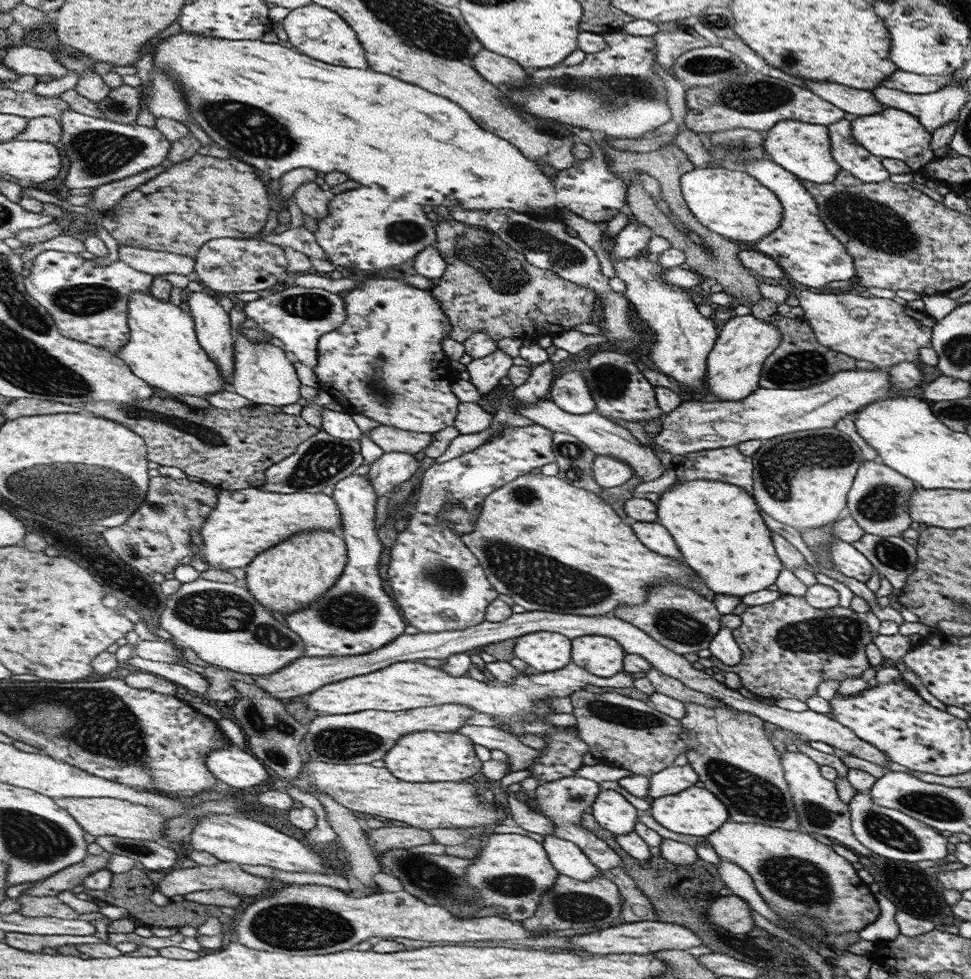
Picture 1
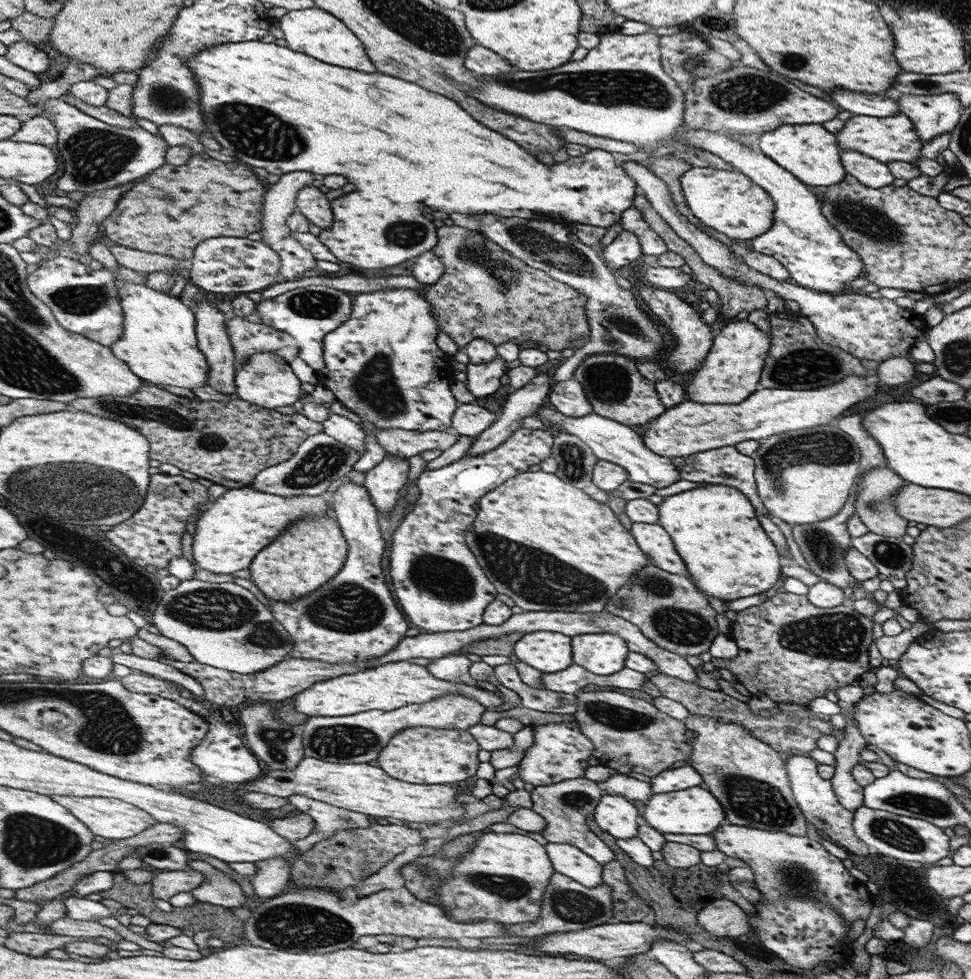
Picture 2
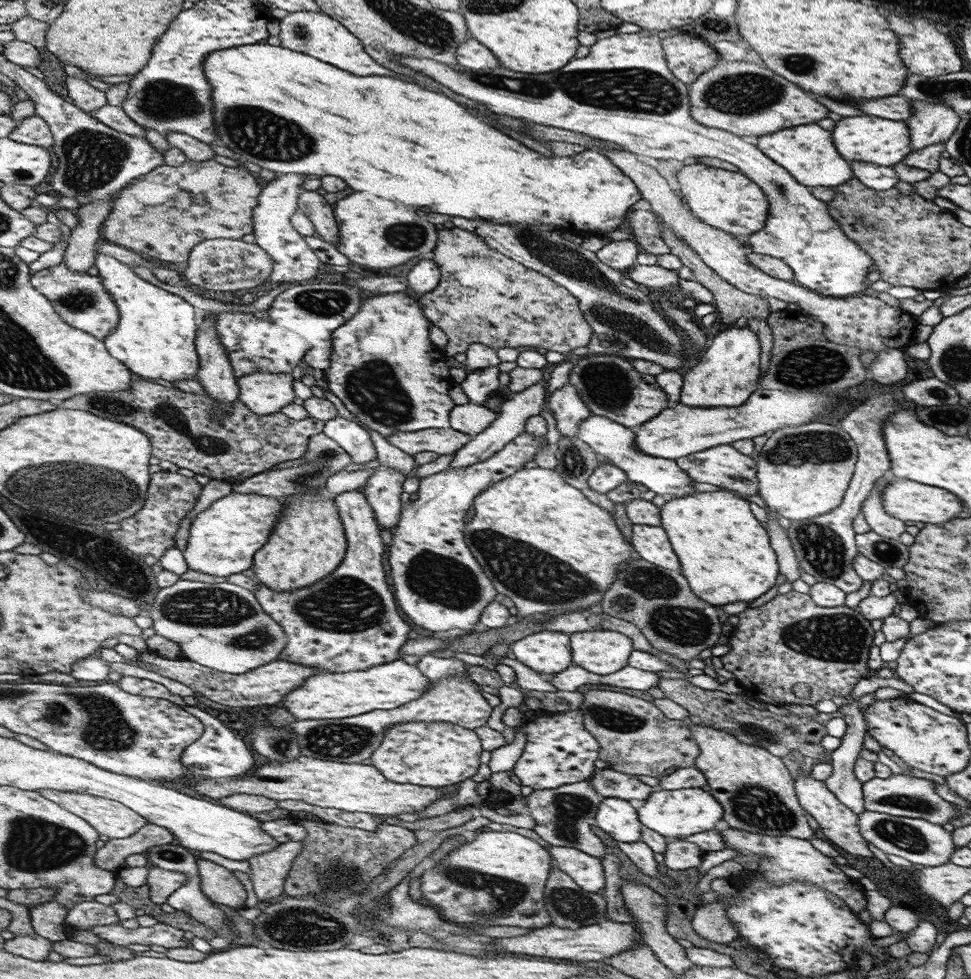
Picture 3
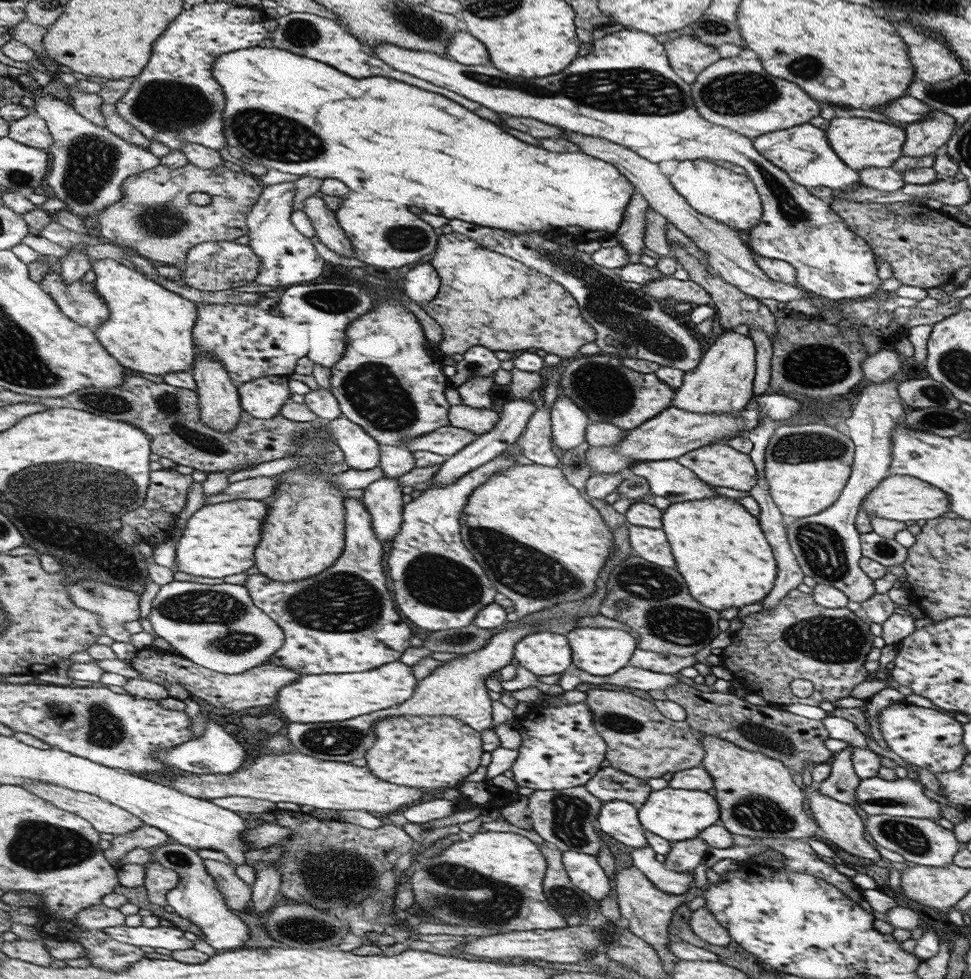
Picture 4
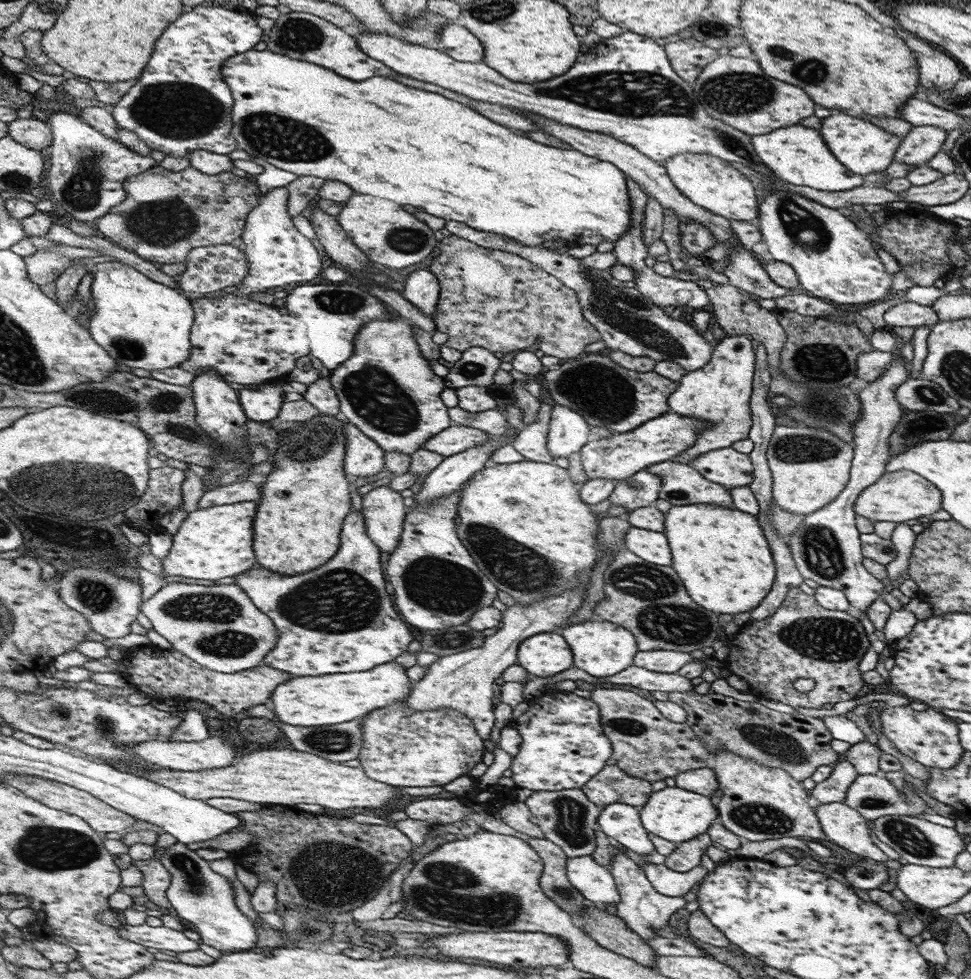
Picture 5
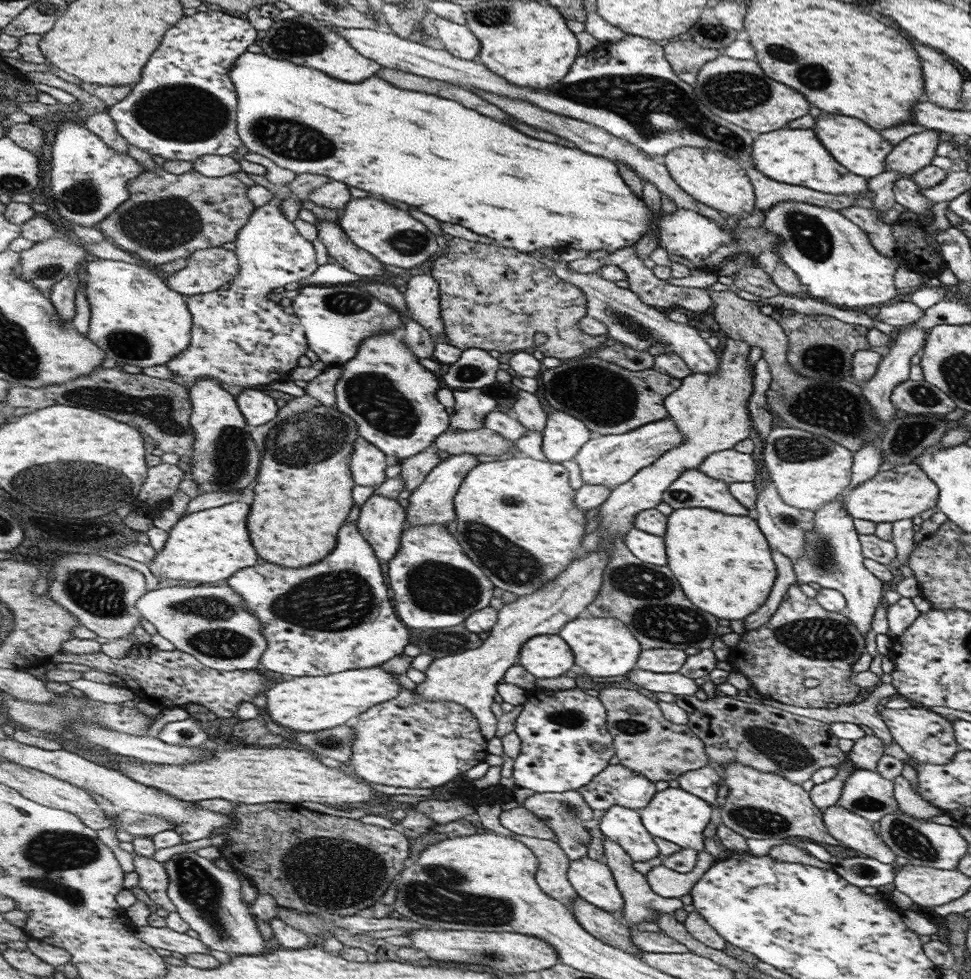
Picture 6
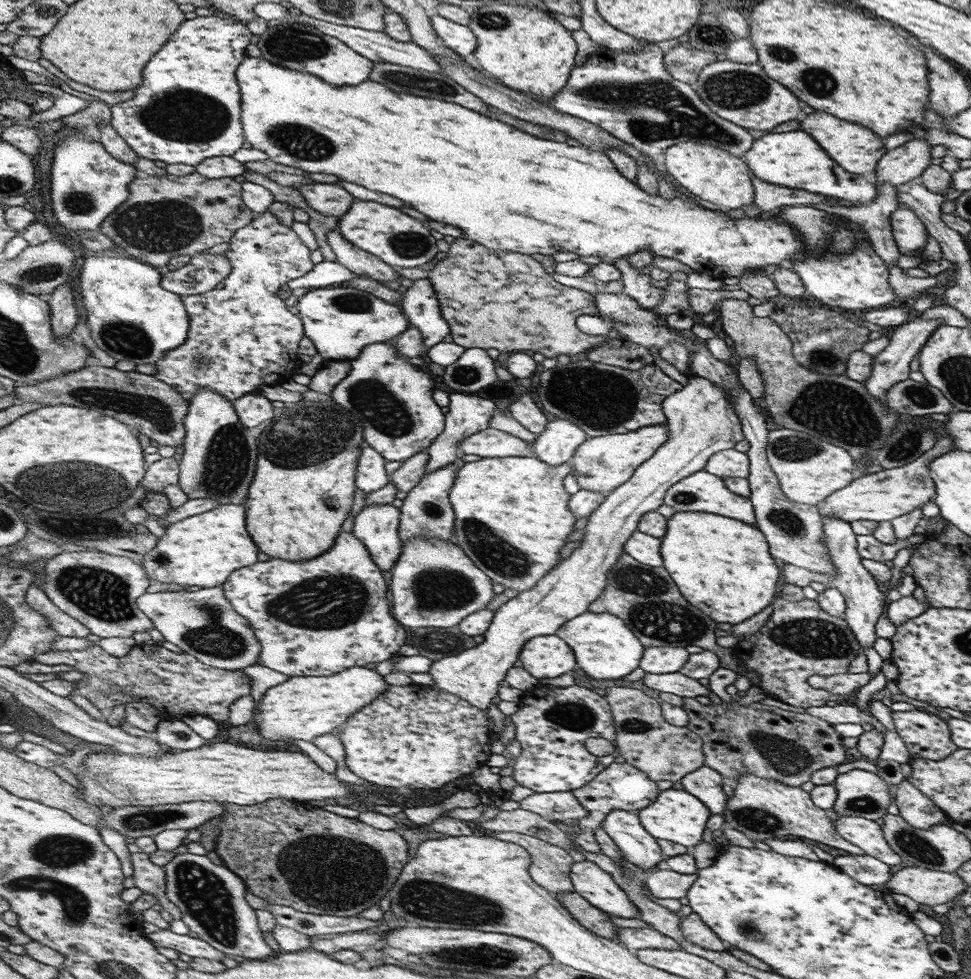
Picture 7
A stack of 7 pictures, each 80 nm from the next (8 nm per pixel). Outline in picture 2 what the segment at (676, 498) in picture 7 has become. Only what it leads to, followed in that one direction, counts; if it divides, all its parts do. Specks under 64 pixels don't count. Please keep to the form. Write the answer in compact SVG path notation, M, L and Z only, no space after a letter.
M548 403L536 412L535 417L546 424L553 425L558 431L580 438L580 441L586 444L600 460L612 461L614 464L619 464L627 469L628 480L650 484L658 489L670 486L681 479L674 460L652 452L644 445L643 438L635 433L634 429L619 421L612 420L610 417L591 413L583 417L572 418L553 409Z

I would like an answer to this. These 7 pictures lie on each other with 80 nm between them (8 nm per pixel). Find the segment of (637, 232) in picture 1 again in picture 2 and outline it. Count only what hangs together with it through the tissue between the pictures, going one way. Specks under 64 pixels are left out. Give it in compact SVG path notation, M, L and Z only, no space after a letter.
M622 230L608 246L604 247L602 256L609 267L622 270L629 265L640 263L642 254L638 236L633 232Z

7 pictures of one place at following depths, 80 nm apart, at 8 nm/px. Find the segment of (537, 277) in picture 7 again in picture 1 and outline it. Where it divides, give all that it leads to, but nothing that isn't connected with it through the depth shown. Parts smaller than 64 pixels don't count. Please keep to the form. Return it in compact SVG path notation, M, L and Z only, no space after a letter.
M451 219L437 222L436 234L439 239L434 245L447 261L447 270L436 280L437 283L430 292L437 298L451 321L452 330L449 336L454 340L463 343L476 331L487 332L496 342L508 337L523 340L538 340L542 336L554 338L562 332L572 330L577 324L590 322L597 300L592 289L564 280L564 277L555 272L536 268L526 260L522 252L506 244L495 232L486 227Z

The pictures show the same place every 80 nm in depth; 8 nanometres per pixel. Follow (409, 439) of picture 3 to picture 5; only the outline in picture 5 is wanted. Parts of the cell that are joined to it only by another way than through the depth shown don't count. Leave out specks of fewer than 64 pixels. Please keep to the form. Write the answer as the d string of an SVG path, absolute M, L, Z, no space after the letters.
M453 424L452 428L432 436L432 439L424 444L424 449L449 457L468 451L470 448L478 448L486 444L490 438L492 436L486 435L483 431Z

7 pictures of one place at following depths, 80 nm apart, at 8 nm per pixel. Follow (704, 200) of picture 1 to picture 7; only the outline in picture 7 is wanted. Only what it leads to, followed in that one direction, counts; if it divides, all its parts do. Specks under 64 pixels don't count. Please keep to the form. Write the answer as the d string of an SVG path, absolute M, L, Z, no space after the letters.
M688 141L667 148L661 158L668 169L669 176L702 200L708 200L724 210L750 206L754 202L750 166L742 157L738 157L734 153L726 152L711 144Z

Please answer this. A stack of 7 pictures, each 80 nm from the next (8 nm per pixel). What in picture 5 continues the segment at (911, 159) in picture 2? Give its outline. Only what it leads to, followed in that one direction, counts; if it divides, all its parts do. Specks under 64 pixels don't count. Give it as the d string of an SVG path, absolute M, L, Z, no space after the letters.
M838 114L838 116L828 116L822 122L824 124L820 132L824 132L828 148L832 148L831 151L847 166L847 169L852 173L859 173L863 178L872 172L885 172L894 162L895 152L903 140L897 134L890 134L864 117L860 120L860 117L852 118L846 114Z

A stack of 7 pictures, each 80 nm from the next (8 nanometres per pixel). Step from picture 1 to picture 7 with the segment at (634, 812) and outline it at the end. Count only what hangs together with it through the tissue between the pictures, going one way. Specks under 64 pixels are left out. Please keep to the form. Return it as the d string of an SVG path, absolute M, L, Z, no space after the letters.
M610 811L601 827L620 848L623 859L638 868L652 871L666 859L658 838L652 836L639 815L632 814L631 811Z

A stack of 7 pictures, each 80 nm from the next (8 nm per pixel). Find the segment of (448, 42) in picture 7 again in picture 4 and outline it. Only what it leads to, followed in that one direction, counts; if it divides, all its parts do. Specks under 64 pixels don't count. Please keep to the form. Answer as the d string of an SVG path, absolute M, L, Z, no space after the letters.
M458 30L447 50L447 56L460 64L478 66L491 62L486 45L467 31Z

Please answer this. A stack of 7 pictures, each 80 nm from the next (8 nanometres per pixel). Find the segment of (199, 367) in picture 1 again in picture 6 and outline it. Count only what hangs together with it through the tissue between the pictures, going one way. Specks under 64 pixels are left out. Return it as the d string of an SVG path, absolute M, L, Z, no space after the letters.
M99 257L86 264L92 308L89 336L117 365L141 369L162 366L187 350L194 326L187 296L170 288L145 266Z

